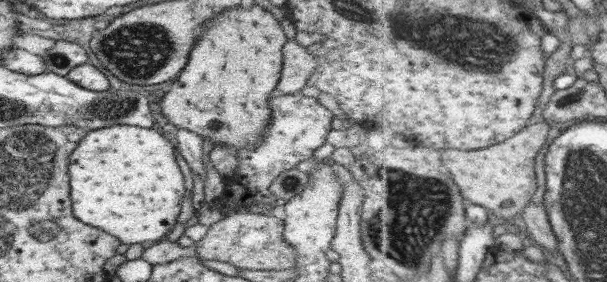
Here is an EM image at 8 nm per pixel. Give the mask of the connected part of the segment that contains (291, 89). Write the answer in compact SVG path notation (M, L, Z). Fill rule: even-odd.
M293 38L287 39L282 46L281 72L275 94L293 95L306 85L316 65L322 62L319 58L316 63L314 54L320 56L320 53L307 53L305 47L298 45Z

